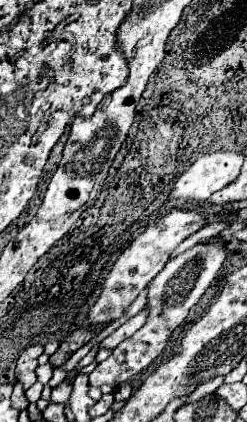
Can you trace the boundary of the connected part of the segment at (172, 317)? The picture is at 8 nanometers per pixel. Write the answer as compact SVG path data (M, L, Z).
M221 236L211 238L209 242L199 242L193 248L185 250L183 254L179 254L177 258L171 258L165 268L149 282L147 286L147 322L141 330L137 330L131 338L123 340L113 352L111 356L97 364L97 368L91 372L91 382L93 386L119 386L123 382L127 382L131 376L139 374L141 370L145 370L165 348L167 338L171 336L171 332L187 318L189 310L199 302L199 298L207 292L207 288L211 286L213 278L217 276L219 268L223 266L223 262L227 260L229 252L227 252L227 242Z

